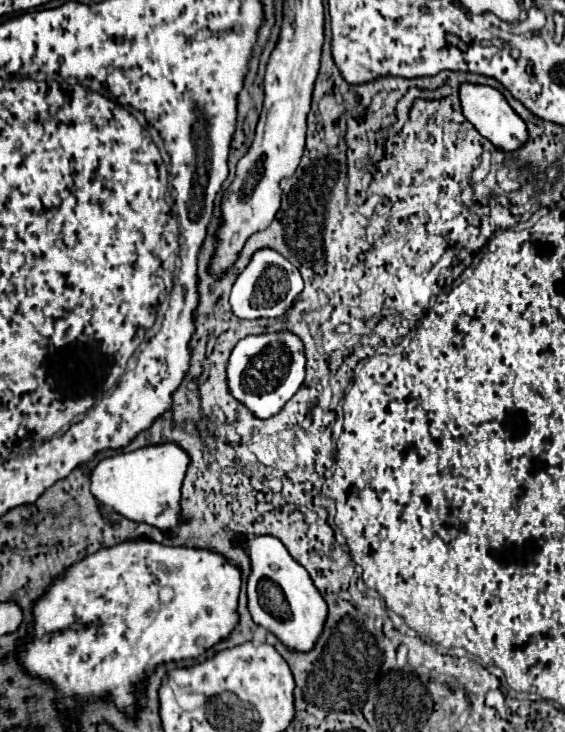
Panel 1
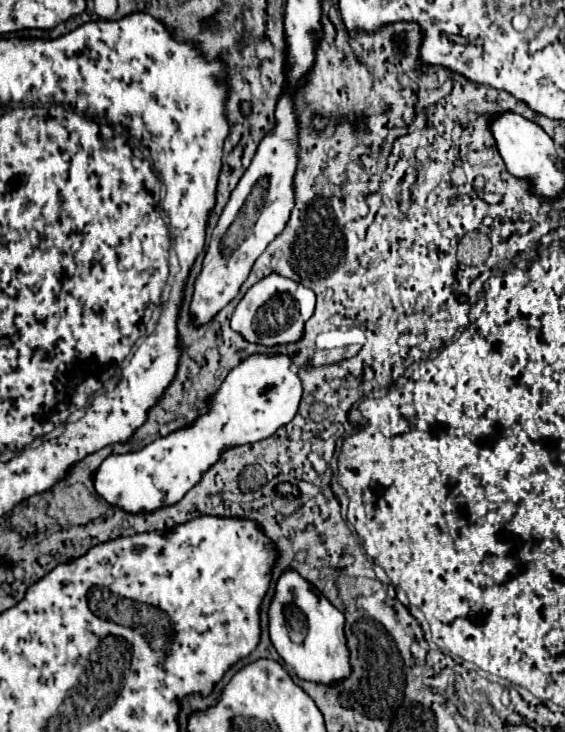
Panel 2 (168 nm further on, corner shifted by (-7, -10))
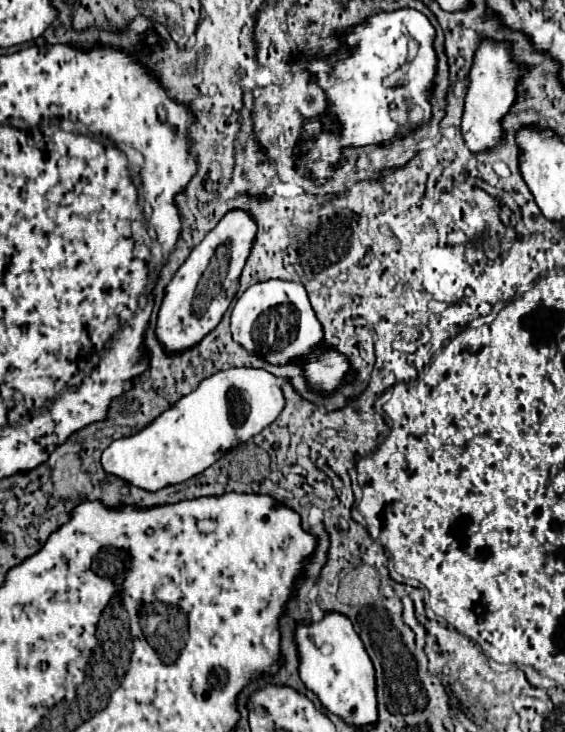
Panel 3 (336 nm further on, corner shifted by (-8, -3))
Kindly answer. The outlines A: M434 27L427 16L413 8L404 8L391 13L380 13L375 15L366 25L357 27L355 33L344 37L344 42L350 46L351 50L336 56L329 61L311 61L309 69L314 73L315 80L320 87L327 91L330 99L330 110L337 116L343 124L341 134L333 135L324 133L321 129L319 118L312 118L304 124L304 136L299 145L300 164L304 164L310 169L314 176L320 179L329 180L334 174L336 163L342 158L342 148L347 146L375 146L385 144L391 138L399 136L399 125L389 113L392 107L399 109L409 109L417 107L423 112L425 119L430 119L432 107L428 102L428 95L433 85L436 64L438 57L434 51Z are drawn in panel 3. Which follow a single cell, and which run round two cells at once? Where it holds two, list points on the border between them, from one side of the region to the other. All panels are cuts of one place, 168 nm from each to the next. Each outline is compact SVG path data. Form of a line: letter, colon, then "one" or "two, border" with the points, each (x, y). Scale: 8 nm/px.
A: one

